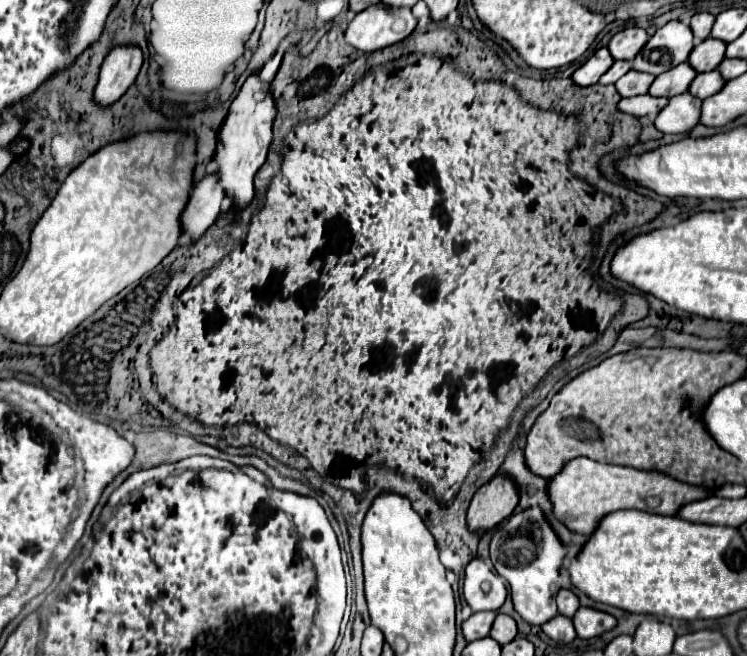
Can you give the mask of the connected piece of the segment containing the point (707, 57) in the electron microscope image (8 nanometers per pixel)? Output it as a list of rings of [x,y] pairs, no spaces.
[[[707,38],[701,44],[697,44],[691,50],[691,56],[687,58],[687,62],[691,64],[691,68],[695,68],[697,72],[709,72],[715,70],[719,66],[719,62],[725,58],[725,46],[721,40],[717,38]]]

